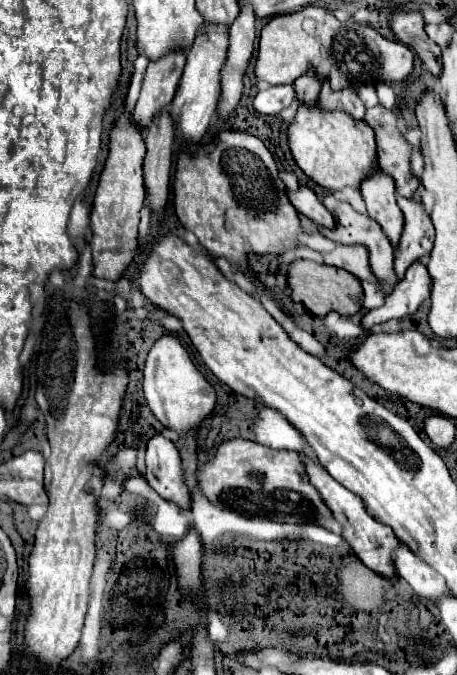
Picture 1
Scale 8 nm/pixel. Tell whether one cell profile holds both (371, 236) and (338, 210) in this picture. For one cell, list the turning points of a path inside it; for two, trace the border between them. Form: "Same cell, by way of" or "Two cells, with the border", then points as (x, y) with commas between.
Same cell, by way of (368, 236), (357, 223)

